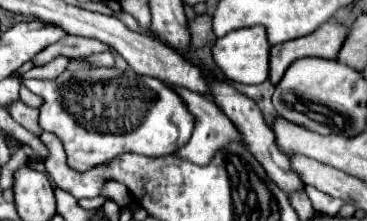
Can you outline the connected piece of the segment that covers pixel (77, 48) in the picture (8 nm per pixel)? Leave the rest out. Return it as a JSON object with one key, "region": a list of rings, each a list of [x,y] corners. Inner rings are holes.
{"region":[[[66,35],[54,45],[46,47],[34,57],[36,65],[46,65],[52,61],[56,55],[66,55],[66,57],[90,57],[94,53],[108,51],[110,45],[104,45],[102,41],[96,41],[94,37],[76,37],[76,35]]]}

